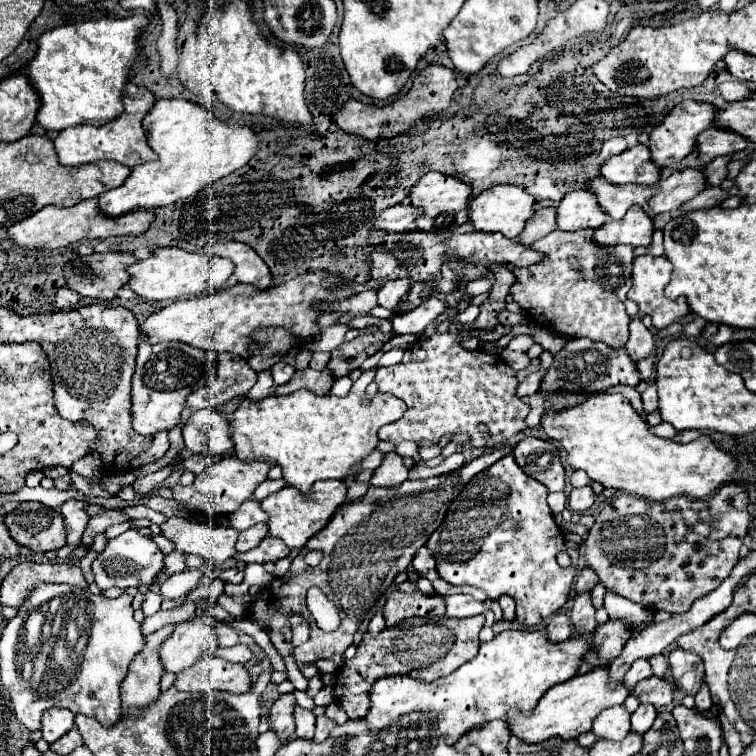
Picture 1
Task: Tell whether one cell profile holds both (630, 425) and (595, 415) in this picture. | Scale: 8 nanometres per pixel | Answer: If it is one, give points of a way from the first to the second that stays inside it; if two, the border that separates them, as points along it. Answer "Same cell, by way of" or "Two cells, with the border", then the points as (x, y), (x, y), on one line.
Same cell, by way of (613, 425)

